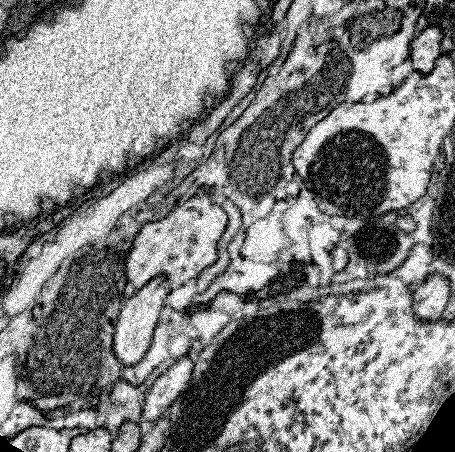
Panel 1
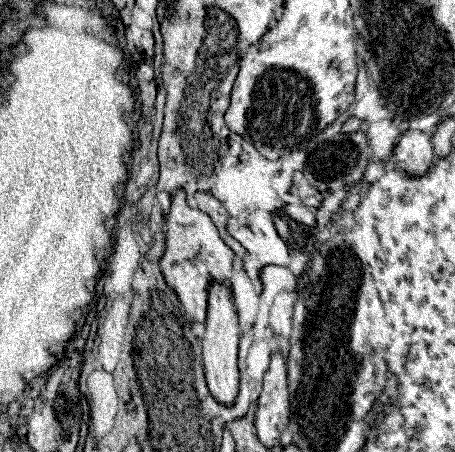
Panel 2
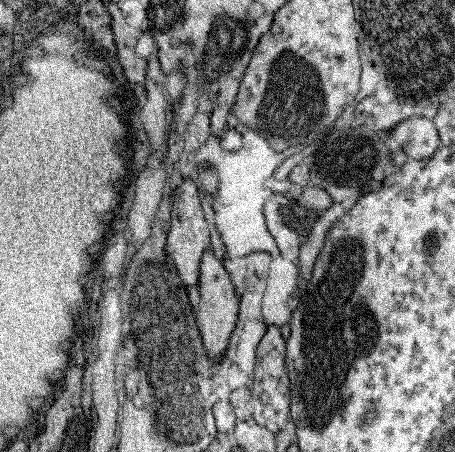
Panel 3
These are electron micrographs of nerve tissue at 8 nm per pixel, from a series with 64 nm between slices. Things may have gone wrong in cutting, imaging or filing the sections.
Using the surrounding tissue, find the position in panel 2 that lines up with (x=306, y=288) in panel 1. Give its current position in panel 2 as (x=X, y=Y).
(x=314, y=233)

